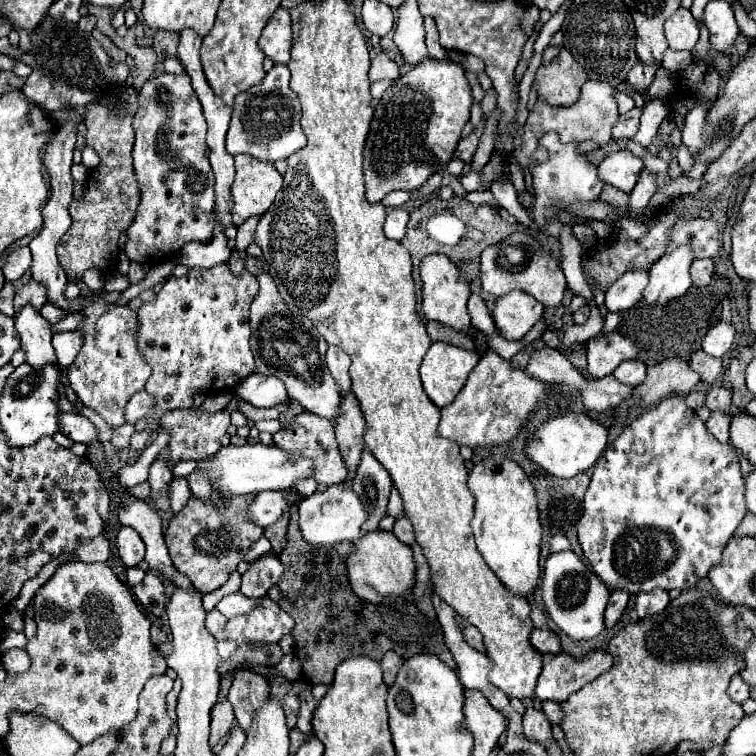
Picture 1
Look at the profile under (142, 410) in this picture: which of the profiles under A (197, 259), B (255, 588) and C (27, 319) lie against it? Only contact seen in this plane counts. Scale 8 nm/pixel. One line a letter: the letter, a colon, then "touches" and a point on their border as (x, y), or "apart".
A: apart
B: apart
C: apart

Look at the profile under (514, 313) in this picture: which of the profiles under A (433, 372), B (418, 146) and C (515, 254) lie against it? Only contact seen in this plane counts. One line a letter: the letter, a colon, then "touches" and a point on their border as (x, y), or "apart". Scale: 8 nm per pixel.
A: apart
B: apart
C: touches (528, 294)

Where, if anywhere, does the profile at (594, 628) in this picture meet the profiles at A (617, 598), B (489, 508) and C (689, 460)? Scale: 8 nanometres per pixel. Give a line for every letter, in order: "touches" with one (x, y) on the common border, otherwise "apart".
A: touches (605, 609)
B: touches (540, 579)
C: touches (601, 580)

